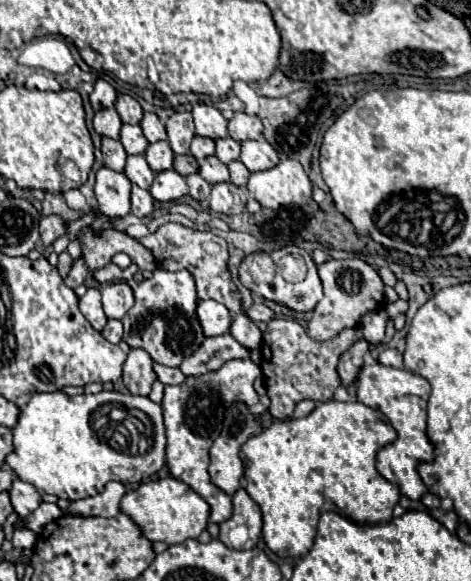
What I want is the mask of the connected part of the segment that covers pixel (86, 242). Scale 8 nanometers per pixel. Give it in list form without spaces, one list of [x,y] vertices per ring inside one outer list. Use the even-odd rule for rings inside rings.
[[[84,227],[78,233],[78,241],[82,247],[82,255],[90,267],[90,273],[104,267],[116,253],[126,253],[132,259],[132,263],[138,265],[142,271],[156,269],[152,253],[122,231],[104,229],[104,233],[96,237],[96,233],[92,233],[92,227]]]

